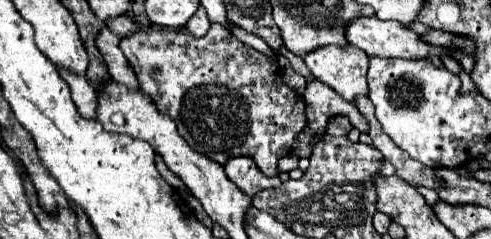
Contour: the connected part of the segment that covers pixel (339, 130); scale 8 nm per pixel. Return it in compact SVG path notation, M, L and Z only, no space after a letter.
M337 114L337 116L333 116L333 120L329 120L329 124L327 124L327 134L333 134L333 136L347 136L349 132L351 132L351 122L349 122L349 118L347 116L343 116L343 114Z

